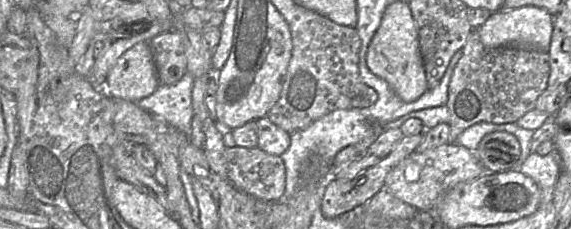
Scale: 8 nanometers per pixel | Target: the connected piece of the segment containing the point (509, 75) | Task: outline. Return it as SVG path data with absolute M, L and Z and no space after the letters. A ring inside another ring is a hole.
M472 30L463 46L462 57L453 71L446 107L449 111L449 143L457 142L458 136L468 127L480 123L514 123L528 111L535 108L537 98L548 86L550 67L548 53L536 49L500 46L487 47L479 37L477 30Z

